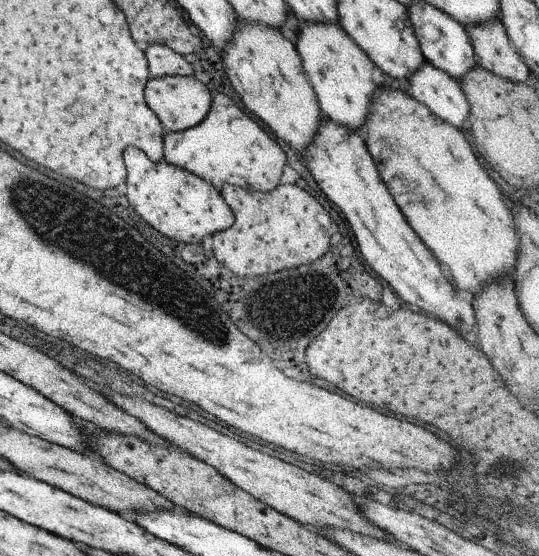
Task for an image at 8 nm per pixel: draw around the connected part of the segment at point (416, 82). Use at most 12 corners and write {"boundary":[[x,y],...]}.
{"boundary":[[431,63],[408,76],[409,94],[458,129],[469,105],[460,84]]}

